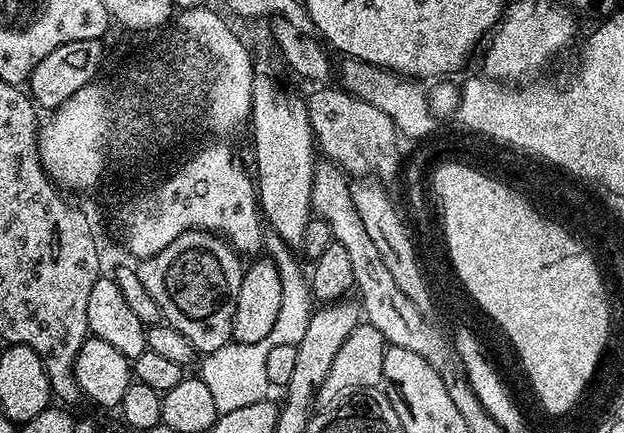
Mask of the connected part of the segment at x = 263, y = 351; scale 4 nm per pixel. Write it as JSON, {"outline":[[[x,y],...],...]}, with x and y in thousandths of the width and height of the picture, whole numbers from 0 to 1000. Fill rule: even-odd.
{"outline":[[[438,540],[425,547],[423,568],[431,598],[449,626],[454,663],[449,727],[442,734],[429,781],[420,783],[418,790],[397,790],[396,794],[370,790],[353,799],[353,808],[340,808],[322,824],[321,873],[327,882],[327,891],[333,891],[340,921],[346,926],[346,947],[351,956],[385,947],[385,938],[404,938],[404,928],[428,921],[431,905],[426,903],[434,903],[436,896],[429,882],[429,864],[423,857],[423,845],[429,838],[429,815],[442,799],[481,792],[487,781],[487,769],[494,762],[497,730],[506,718],[506,695],[500,681],[498,658],[492,640],[489,647],[487,633],[474,605],[468,587],[470,575]]]}

